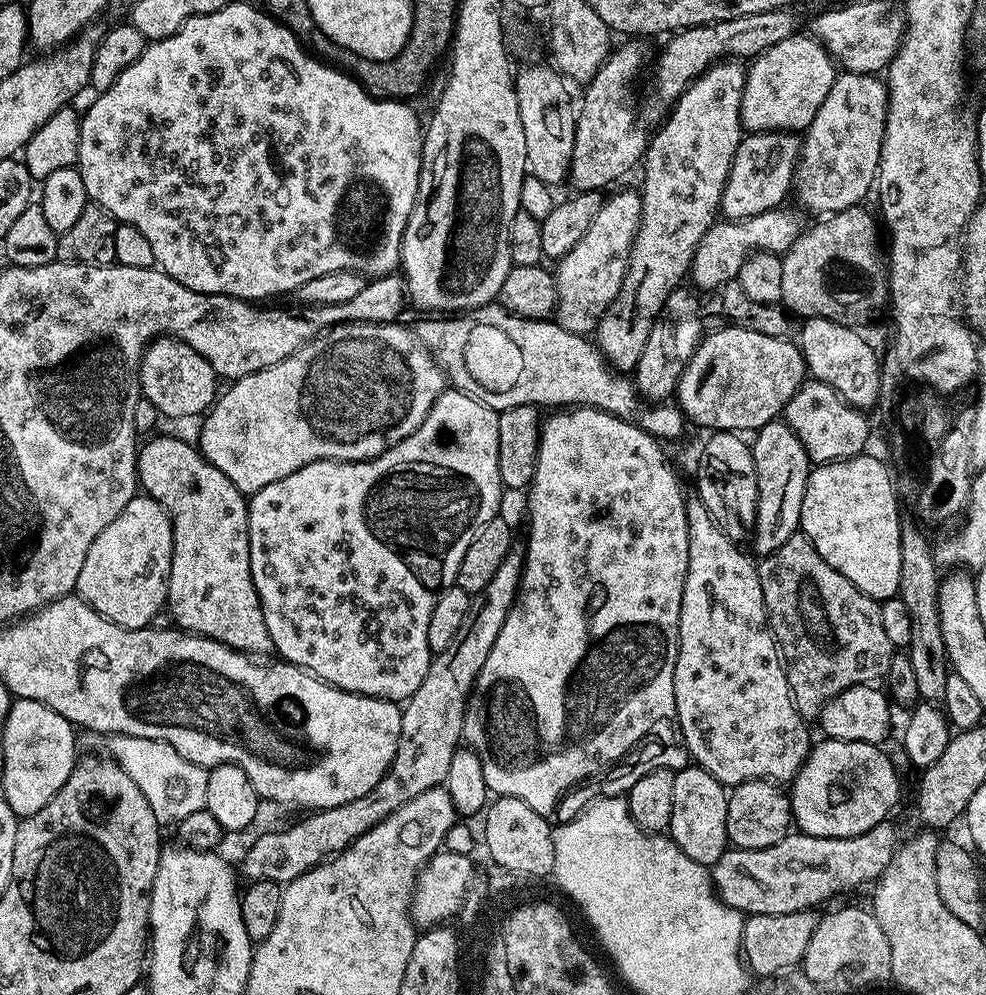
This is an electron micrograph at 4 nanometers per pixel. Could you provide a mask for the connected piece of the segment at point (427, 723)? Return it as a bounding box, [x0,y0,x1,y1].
[244,550,524,886]

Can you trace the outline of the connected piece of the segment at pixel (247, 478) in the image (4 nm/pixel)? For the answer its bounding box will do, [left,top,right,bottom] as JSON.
[198,322,446,494]

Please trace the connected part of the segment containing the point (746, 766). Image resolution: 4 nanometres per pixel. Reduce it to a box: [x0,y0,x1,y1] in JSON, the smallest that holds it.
[674,498,810,786]

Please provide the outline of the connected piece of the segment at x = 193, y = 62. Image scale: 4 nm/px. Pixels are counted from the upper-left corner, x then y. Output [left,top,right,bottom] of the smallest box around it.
[78,2,422,302]

